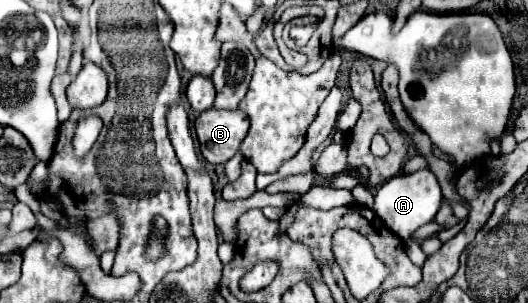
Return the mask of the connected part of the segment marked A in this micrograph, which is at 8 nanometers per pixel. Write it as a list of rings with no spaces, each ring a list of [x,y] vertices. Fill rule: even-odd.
[[[427,169],[416,171],[412,175],[396,175],[388,179],[376,193],[374,211],[386,223],[386,227],[400,235],[400,239],[408,239],[420,225],[430,223],[440,209],[443,195],[435,175]]]

